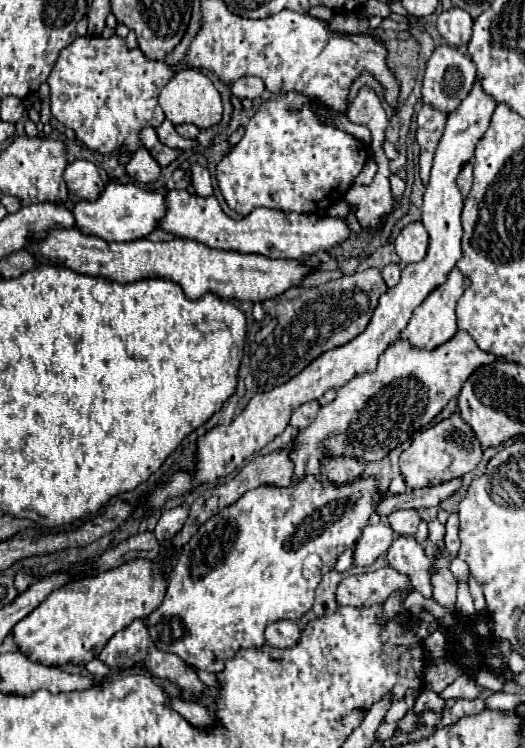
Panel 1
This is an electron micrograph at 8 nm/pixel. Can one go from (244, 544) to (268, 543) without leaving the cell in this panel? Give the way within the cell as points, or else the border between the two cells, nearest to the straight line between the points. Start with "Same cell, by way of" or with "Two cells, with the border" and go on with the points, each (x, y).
Same cell, by way of (257, 548)

